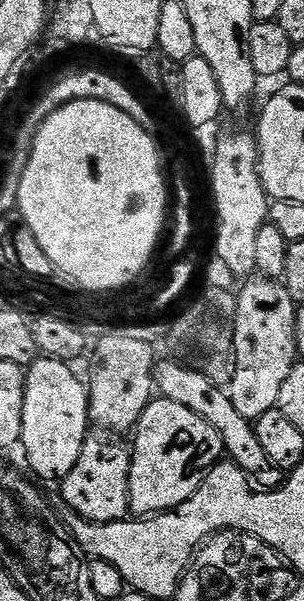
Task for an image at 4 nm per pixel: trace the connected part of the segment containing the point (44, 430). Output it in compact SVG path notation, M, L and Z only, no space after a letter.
M39 357L25 372L20 451L26 454L27 465L42 479L61 481L68 477L76 461L80 461L80 449L86 444L91 426L90 396L87 384L78 380L74 369L71 364L58 359Z

